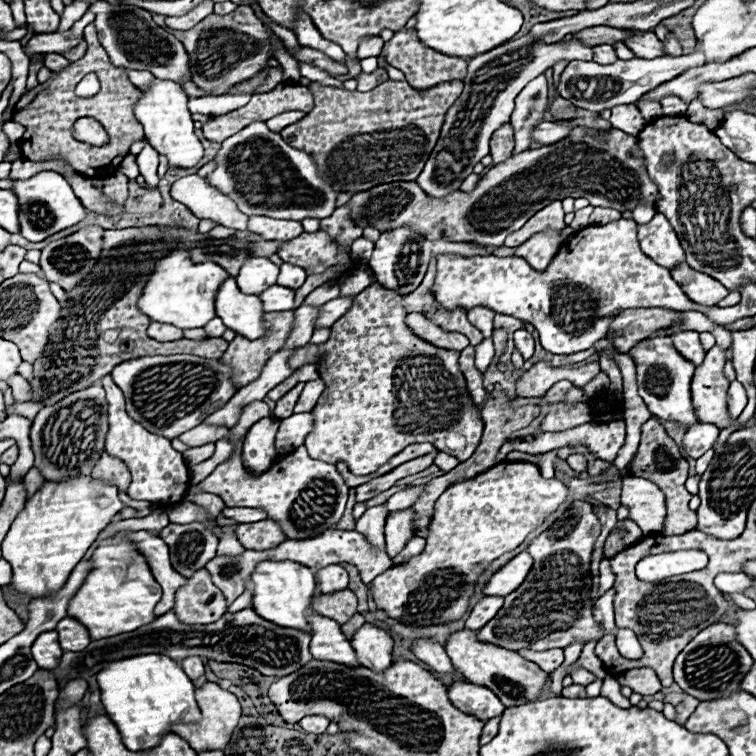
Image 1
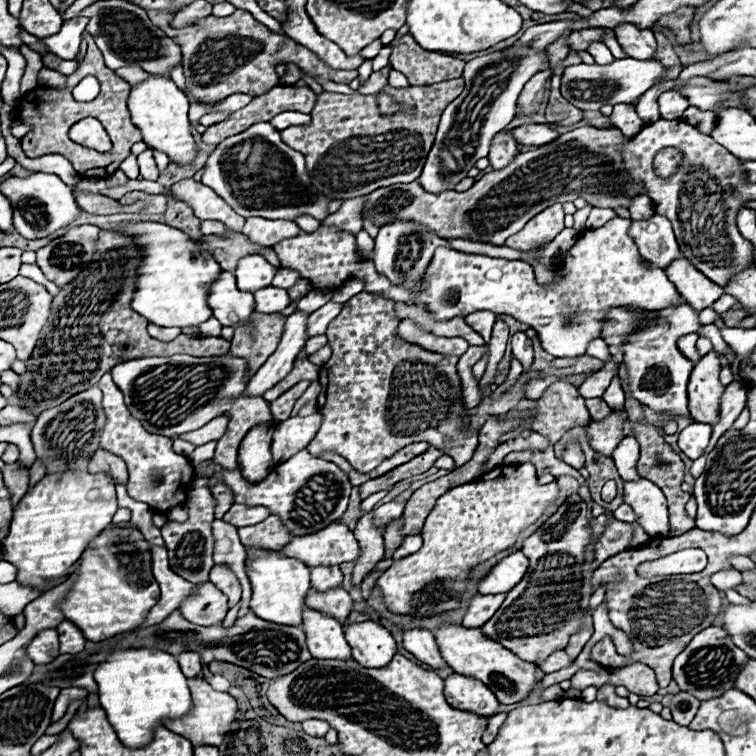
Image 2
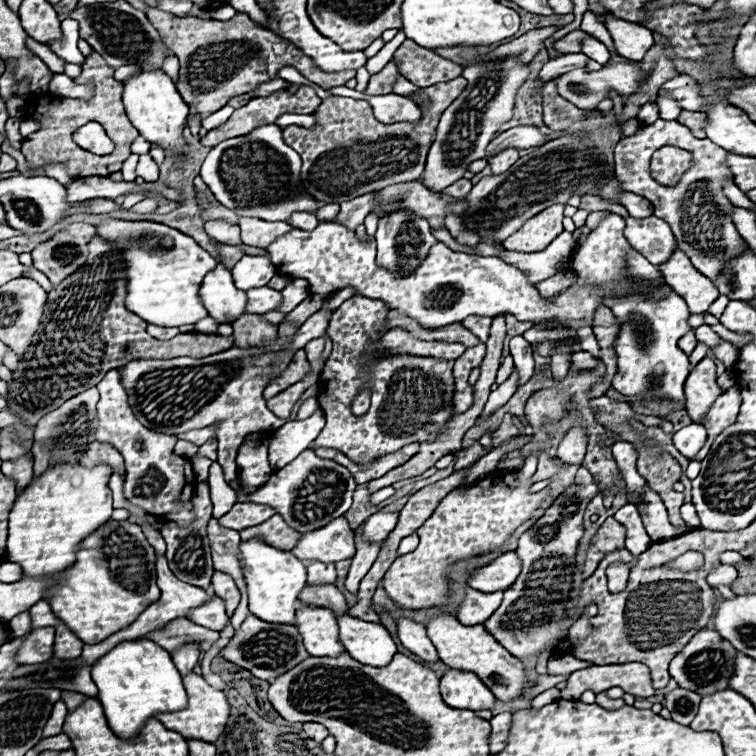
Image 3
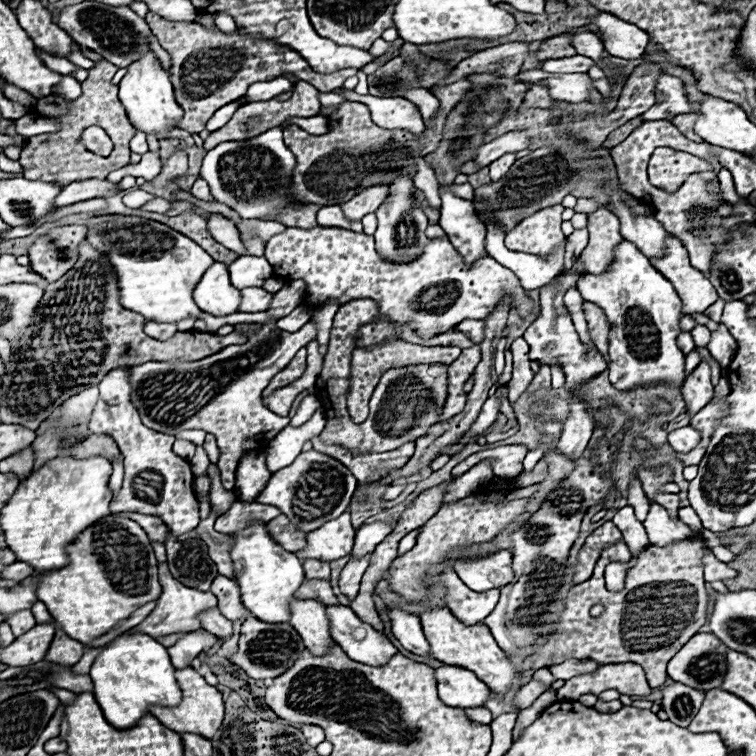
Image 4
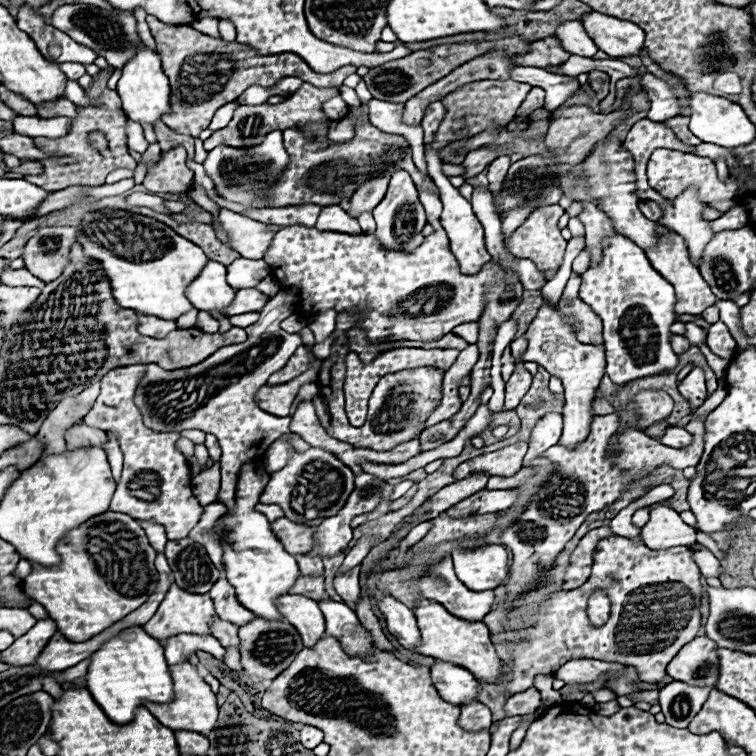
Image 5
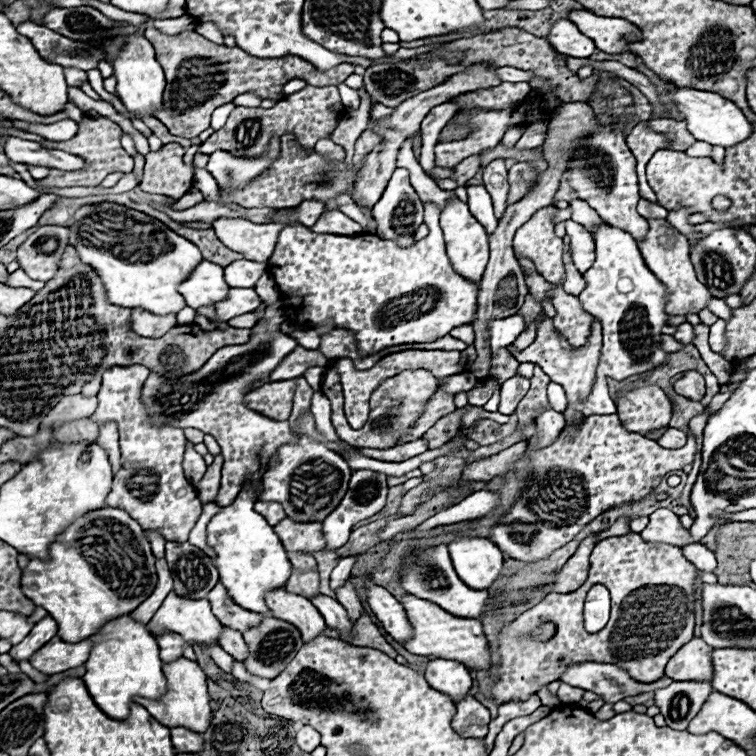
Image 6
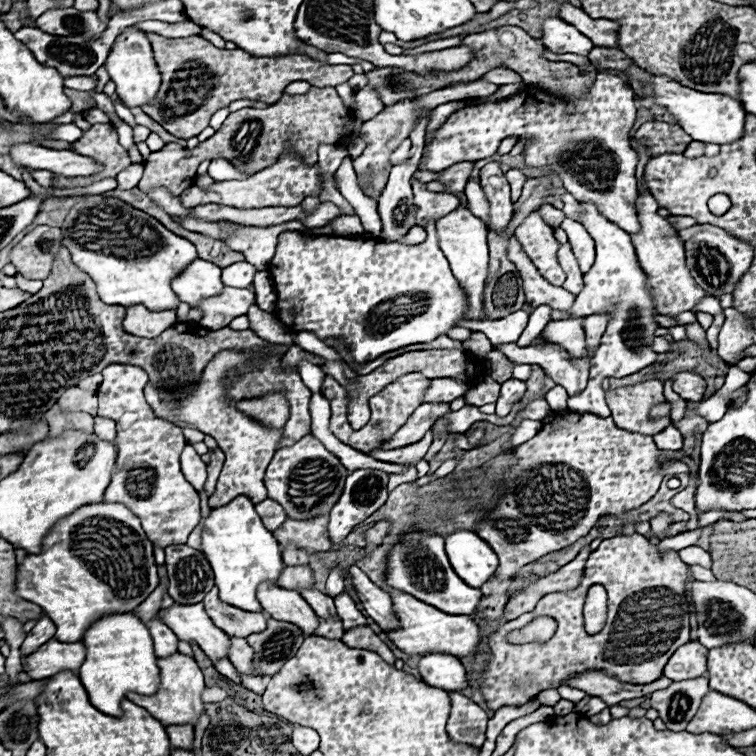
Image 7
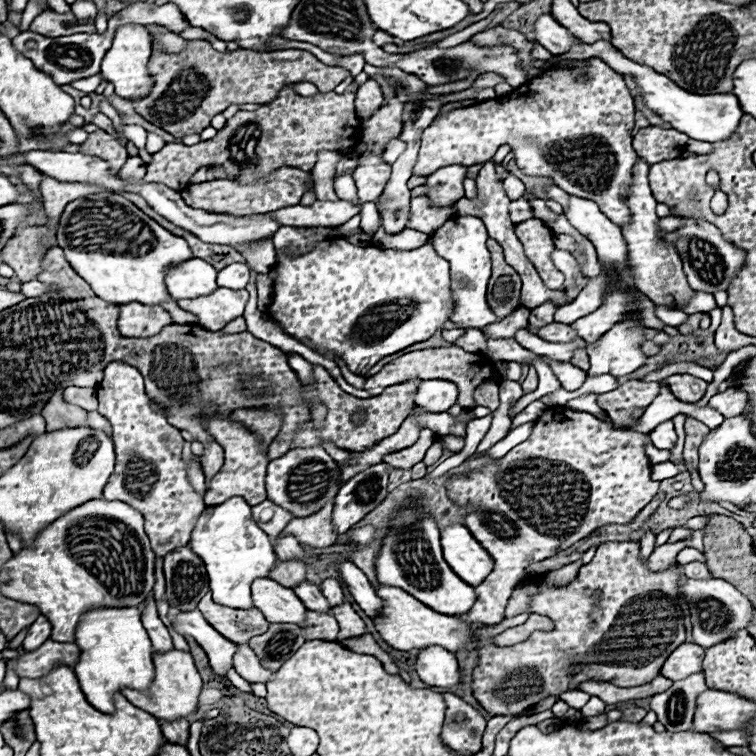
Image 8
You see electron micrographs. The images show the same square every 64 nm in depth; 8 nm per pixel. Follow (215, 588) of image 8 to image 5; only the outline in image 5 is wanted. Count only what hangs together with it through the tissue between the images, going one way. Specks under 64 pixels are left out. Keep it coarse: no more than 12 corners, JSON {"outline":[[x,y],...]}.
{"outline":[[262,462],[242,466],[238,500],[214,524],[226,580],[266,620],[298,564],[254,506]]}

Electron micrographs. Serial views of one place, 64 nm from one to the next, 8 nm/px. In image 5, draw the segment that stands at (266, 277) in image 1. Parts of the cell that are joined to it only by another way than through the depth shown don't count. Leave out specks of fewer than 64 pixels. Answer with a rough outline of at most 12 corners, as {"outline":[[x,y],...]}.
{"outline":[[238,258],[228,266],[232,288],[254,288],[270,266]]}

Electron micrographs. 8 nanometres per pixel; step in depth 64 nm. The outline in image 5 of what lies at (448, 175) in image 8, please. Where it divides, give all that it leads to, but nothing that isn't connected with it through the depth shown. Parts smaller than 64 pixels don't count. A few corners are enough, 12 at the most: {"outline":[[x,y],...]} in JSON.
{"outline":[[488,148],[466,154],[462,178],[480,174],[496,154]]}

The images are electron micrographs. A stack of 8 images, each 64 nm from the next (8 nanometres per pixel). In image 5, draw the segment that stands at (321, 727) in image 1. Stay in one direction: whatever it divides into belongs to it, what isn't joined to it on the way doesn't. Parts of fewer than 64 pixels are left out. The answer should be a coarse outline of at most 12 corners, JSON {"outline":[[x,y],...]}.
{"outline":[[302,726],[300,744],[314,750],[324,738],[322,730]]}

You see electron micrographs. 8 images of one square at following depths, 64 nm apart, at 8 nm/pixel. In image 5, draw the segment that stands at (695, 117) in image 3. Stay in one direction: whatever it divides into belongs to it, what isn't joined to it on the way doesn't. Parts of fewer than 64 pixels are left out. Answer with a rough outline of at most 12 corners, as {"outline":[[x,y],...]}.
{"outline":[[688,116],[664,120],[678,140],[698,146],[700,138],[690,134]]}

